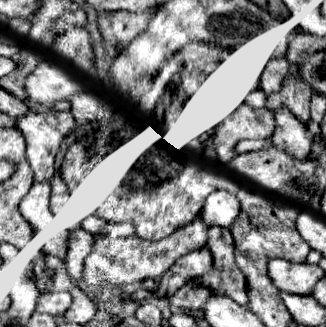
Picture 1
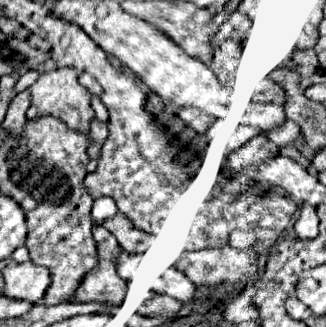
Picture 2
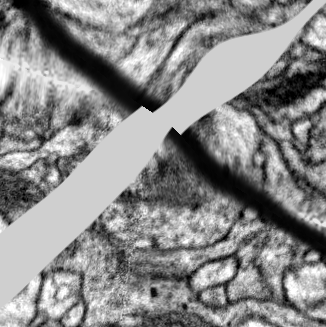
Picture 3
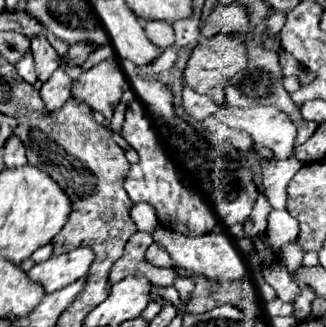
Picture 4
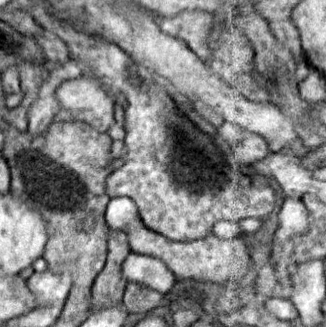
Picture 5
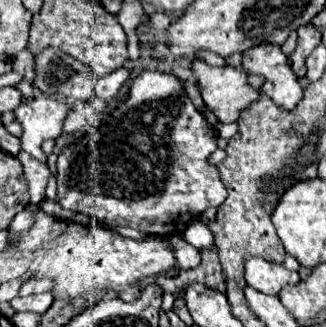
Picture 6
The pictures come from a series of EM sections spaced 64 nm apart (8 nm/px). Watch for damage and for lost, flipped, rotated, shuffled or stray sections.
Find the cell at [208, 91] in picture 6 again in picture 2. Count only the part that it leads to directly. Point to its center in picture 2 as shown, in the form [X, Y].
[59, 95]

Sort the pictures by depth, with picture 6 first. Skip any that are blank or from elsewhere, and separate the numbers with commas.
6, 4, 1, 5, 2, 3

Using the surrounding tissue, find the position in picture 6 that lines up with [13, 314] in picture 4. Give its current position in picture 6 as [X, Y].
[311, 319]

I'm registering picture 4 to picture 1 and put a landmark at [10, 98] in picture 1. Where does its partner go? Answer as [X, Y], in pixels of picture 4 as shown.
[309, 144]

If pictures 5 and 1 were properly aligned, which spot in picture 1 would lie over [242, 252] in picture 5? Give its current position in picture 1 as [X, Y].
[97, 251]

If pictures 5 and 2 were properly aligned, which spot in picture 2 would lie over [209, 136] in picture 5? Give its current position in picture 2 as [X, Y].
[201, 135]

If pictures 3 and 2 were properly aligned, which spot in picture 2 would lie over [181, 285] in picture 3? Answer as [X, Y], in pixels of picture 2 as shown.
[201, 293]

